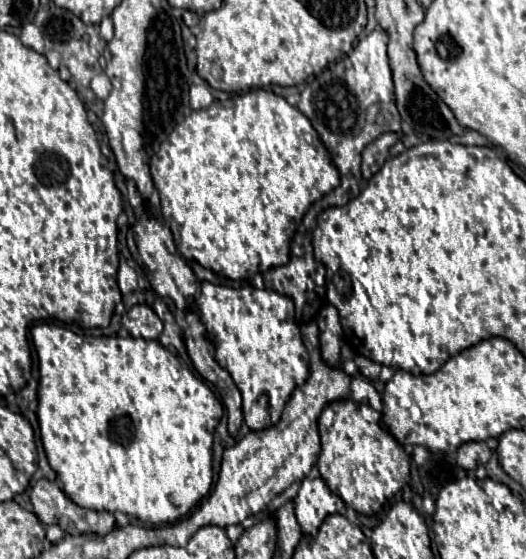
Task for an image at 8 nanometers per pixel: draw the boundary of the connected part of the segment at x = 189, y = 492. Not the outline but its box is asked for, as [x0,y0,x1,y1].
[30,324,224,524]

